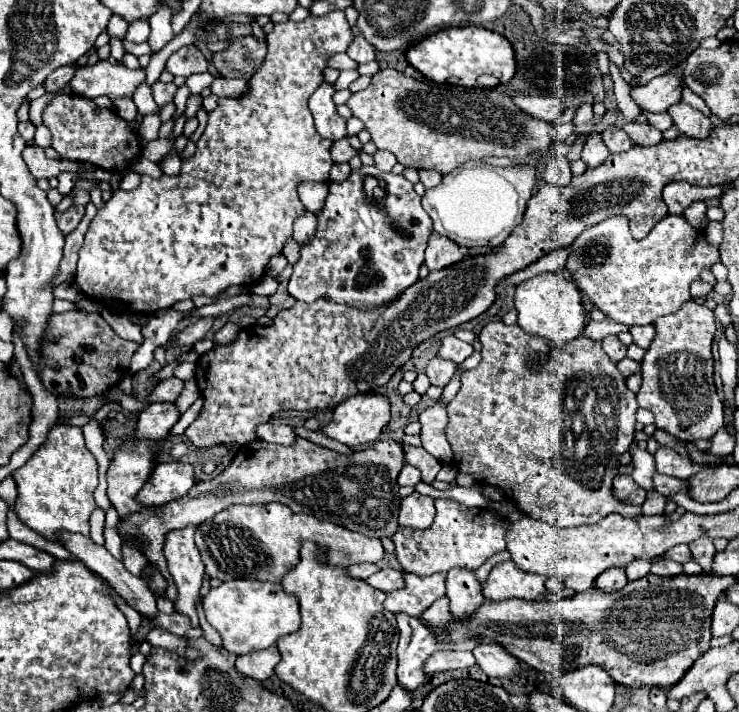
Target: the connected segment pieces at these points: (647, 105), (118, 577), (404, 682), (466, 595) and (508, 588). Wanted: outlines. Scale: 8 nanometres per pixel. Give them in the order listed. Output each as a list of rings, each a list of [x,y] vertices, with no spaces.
[[[660,75],[642,87],[632,87],[630,97],[642,113],[664,113],[680,101],[682,85],[676,75]]]
[[[68,535],[68,543],[64,543],[64,547],[76,555],[90,571],[104,577],[118,591],[118,595],[128,601],[132,609],[146,617],[154,617],[158,613],[156,595],[148,591],[144,579],[128,573],[126,567],[106,551],[106,547],[96,547],[84,535]]]
[[[404,613],[396,615],[398,619],[398,629],[400,629],[400,643],[398,643],[398,683],[406,691],[414,691],[422,681],[422,663],[434,653],[442,649],[452,649],[452,651],[474,651],[478,645],[476,641],[462,641],[456,645],[440,643],[430,629],[418,619],[418,617],[408,617]]]
[[[454,567],[446,575],[446,595],[450,599],[450,613],[454,617],[464,617],[474,611],[484,597],[480,595],[480,581],[472,569]]]
[[[504,561],[482,583],[482,595],[486,599],[538,599],[544,593],[544,581],[546,577],[524,573],[512,561]]]

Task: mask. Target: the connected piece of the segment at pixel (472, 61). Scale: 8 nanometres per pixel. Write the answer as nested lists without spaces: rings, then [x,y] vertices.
[[[456,27],[456,29],[444,29],[444,31],[438,31],[436,35],[420,41],[418,45],[414,45],[412,49],[408,49],[406,53],[406,59],[408,63],[418,69],[426,79],[430,81],[436,81],[436,83],[452,83],[452,85],[460,85],[460,87],[478,87],[476,79],[480,75],[492,75],[496,77],[500,83],[508,83],[514,75],[516,75],[516,51],[514,51],[514,45],[500,33],[494,33],[494,31],[488,31],[488,29],[482,29],[482,27]]]

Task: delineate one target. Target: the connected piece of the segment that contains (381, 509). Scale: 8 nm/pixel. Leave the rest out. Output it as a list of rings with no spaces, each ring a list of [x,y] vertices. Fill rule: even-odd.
[[[296,437],[296,441],[288,447],[256,439],[242,445],[232,463],[218,477],[194,485],[190,495],[184,499],[176,499],[176,503],[162,507],[152,507],[140,515],[132,515],[132,519],[120,521],[120,535],[144,535],[144,539],[148,539],[148,559],[156,559],[156,563],[160,563],[160,569],[168,579],[166,597],[174,601],[176,587],[162,557],[162,541],[168,531],[182,529],[186,525],[200,525],[234,503],[250,505],[278,501],[288,505],[294,513],[308,513],[322,521],[332,521],[350,531],[358,531],[366,537],[392,539],[398,531],[400,495],[396,477],[402,467],[404,453],[402,445],[396,441],[376,441],[374,445],[352,455],[340,455],[304,437]]]

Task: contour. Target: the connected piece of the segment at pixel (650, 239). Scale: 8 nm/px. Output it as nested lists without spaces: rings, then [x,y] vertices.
[[[614,215],[598,225],[588,227],[572,245],[566,261],[566,269],[574,283],[588,295],[596,309],[600,309],[608,319],[624,325],[650,325],[662,315],[676,313],[690,299],[692,281],[700,279],[704,269],[710,269],[720,261],[720,251],[706,241],[702,231],[694,229],[682,215],[666,215],[644,239],[634,239],[630,233],[628,219],[624,215]]]

